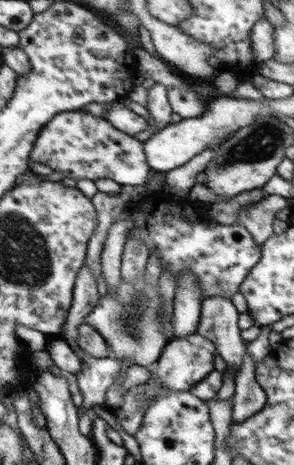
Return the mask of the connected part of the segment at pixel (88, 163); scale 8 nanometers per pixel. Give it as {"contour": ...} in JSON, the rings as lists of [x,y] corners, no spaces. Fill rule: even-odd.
{"contour":[[[79,109],[58,113],[39,132],[31,150],[32,159],[27,172],[33,172],[32,162],[48,165],[65,175],[65,181],[79,179],[113,179],[120,185],[144,185],[153,171],[143,152],[144,139],[119,131],[103,117],[93,116]]]}

